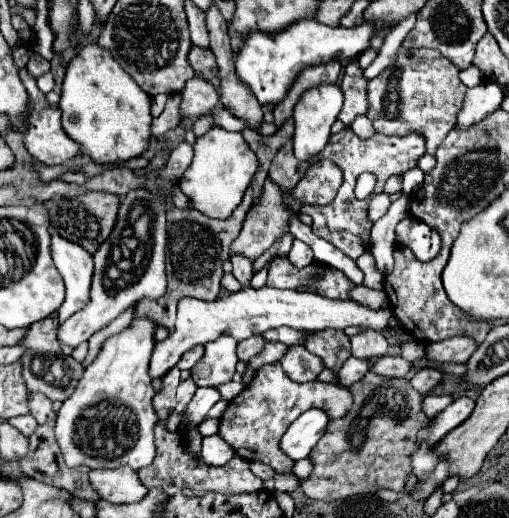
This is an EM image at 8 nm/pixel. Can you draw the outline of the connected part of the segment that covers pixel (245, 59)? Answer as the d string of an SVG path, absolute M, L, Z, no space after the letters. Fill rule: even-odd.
M303 19L285 31L277 33L273 39L263 35L263 33L251 33L249 39L245 39L235 65L237 65L237 75L251 89L255 99L261 105L277 105L281 103L301 71L307 67L317 67L317 65L327 65L329 61L347 61L351 57L361 55L369 47L369 39L373 33L379 29L379 25L371 23L361 23L357 27L345 29L345 27L329 27L319 23L317 19Z

